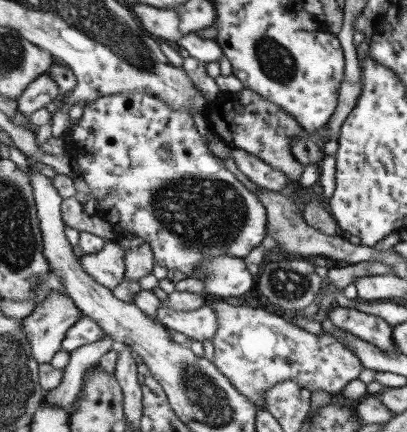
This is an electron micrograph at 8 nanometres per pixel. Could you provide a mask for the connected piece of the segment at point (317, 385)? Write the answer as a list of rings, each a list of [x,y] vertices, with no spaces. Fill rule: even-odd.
[[[213,298],[210,303],[219,317],[219,328],[213,337],[214,364],[230,377],[239,392],[254,401],[258,409],[265,407],[264,394],[280,382],[294,380],[311,392],[337,394],[352,380],[357,380],[366,368],[355,349],[347,347],[341,338],[325,332],[321,332],[319,338],[292,324],[288,315],[282,312],[233,306]]]

